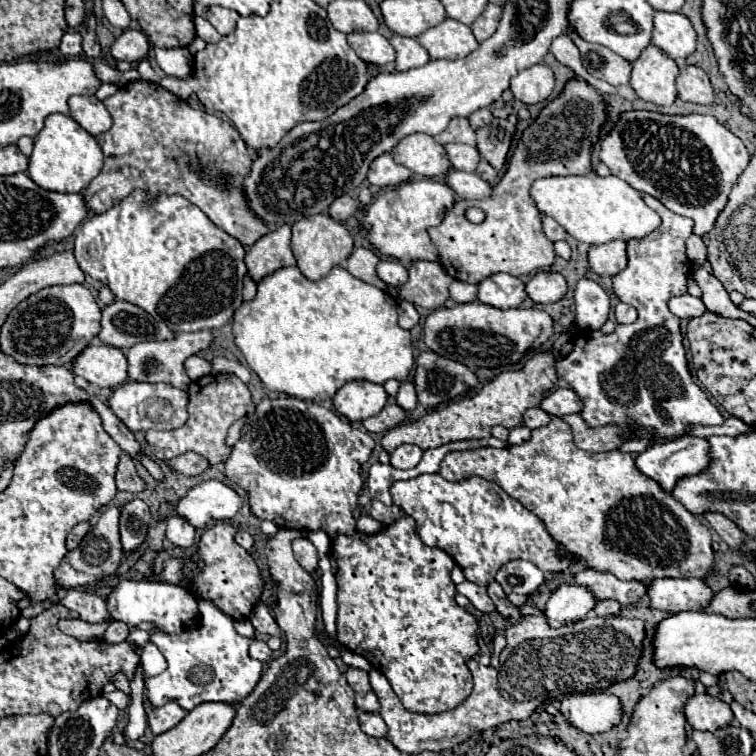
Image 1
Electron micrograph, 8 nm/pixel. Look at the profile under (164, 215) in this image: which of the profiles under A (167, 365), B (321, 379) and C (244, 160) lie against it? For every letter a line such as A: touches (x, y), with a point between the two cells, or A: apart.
A: touches (194, 331)
B: touches (237, 310)
C: touches (185, 199)

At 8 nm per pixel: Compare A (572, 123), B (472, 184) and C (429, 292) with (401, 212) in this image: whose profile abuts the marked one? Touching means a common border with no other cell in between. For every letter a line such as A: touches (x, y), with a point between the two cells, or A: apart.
A: touches (438, 225)
B: touches (450, 187)
C: touches (425, 259)

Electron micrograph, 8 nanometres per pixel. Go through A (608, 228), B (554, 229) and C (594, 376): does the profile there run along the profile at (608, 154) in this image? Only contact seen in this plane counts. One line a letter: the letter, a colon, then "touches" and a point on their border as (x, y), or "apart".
A: touches (627, 183)
B: apart
C: touches (671, 210)

